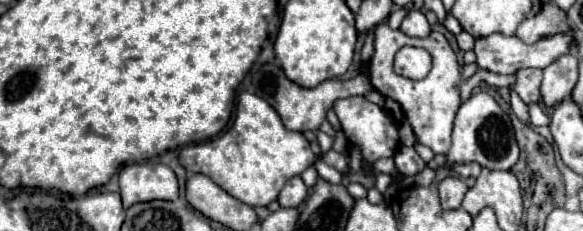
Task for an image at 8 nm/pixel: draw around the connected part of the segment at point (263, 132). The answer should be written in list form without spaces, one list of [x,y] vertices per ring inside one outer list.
[[[248,91],[238,95],[236,119],[228,131],[204,141],[186,145],[180,151],[180,165],[188,173],[202,173],[210,177],[218,187],[250,207],[266,207],[276,201],[284,183],[316,161],[310,143],[302,133],[288,131],[278,113],[258,95]]]

